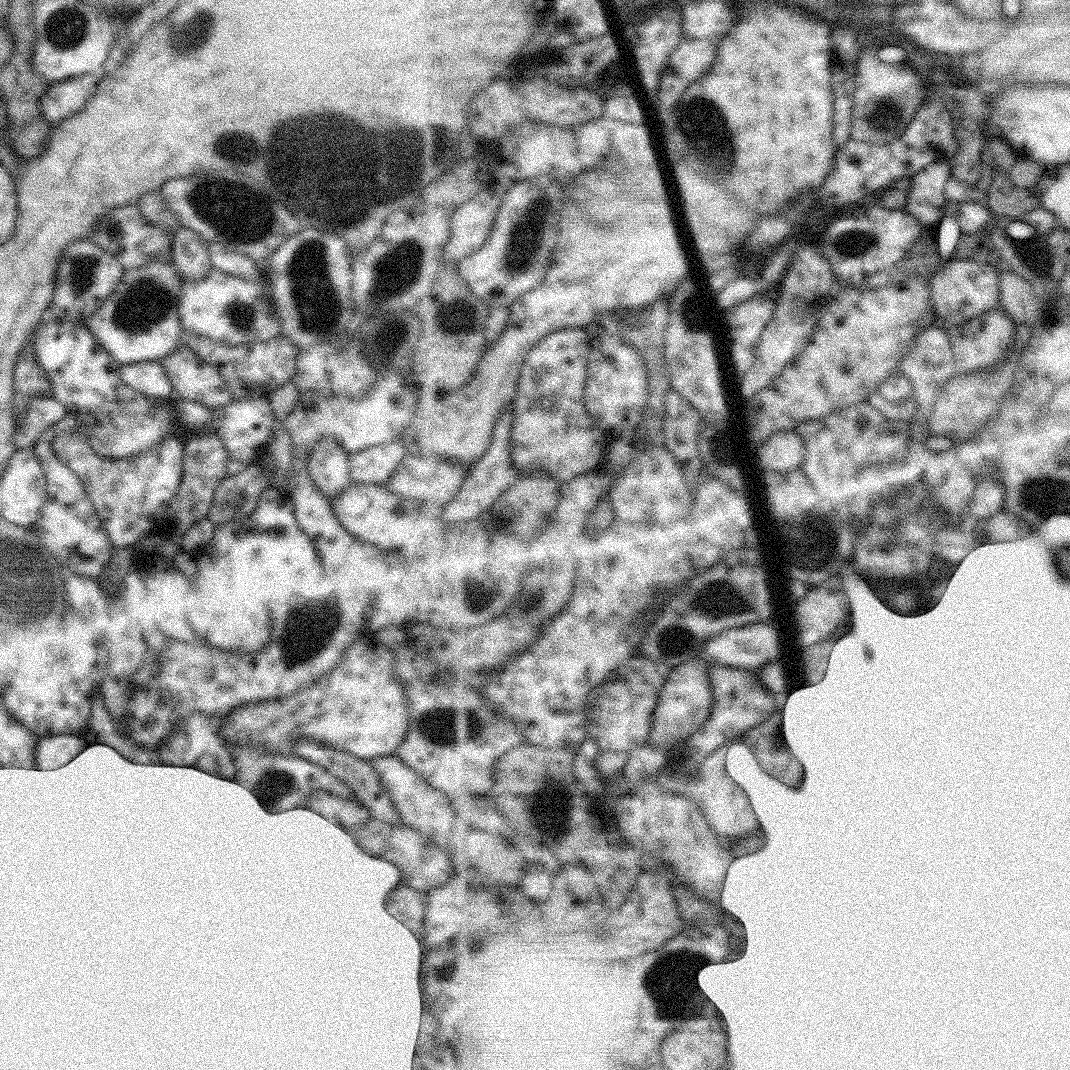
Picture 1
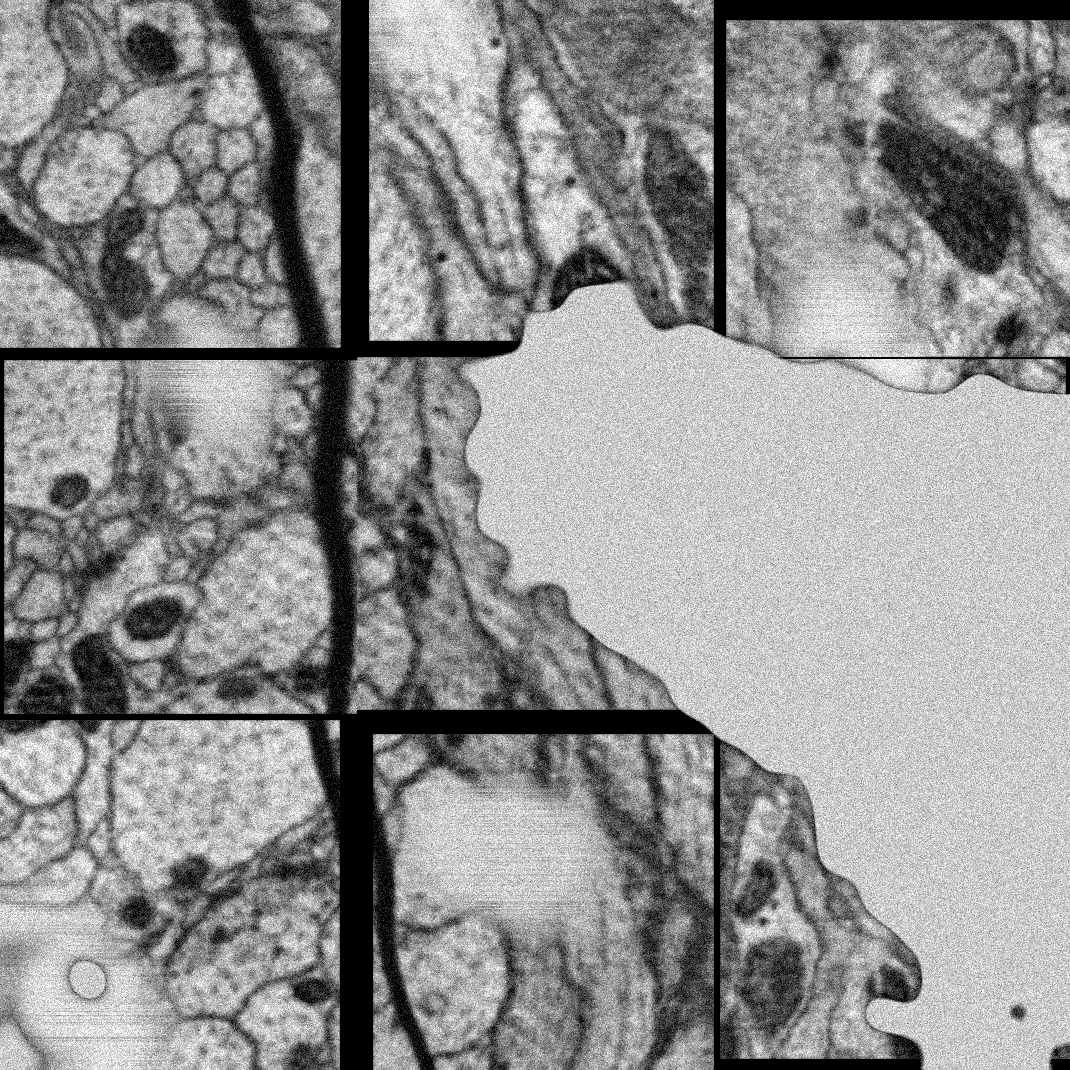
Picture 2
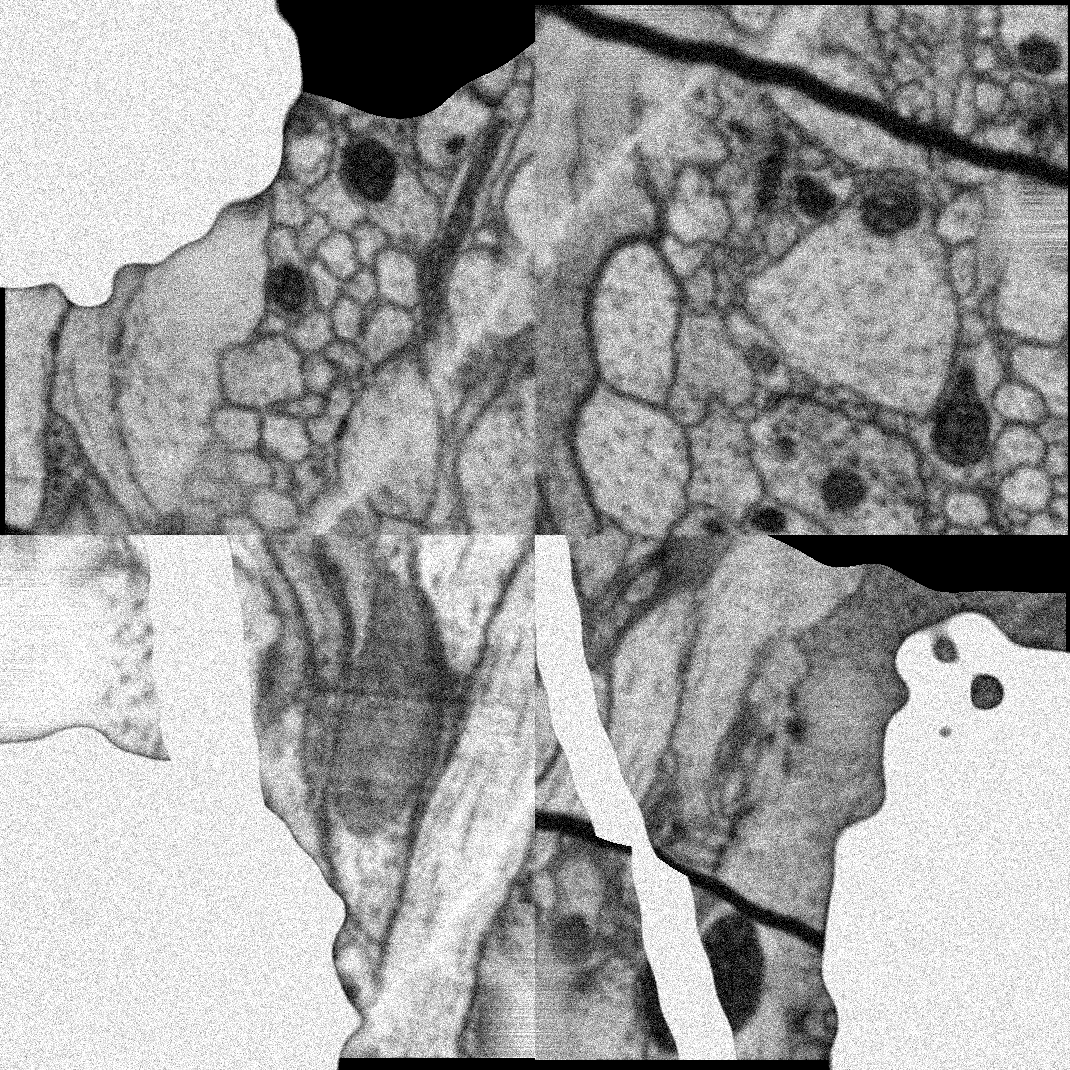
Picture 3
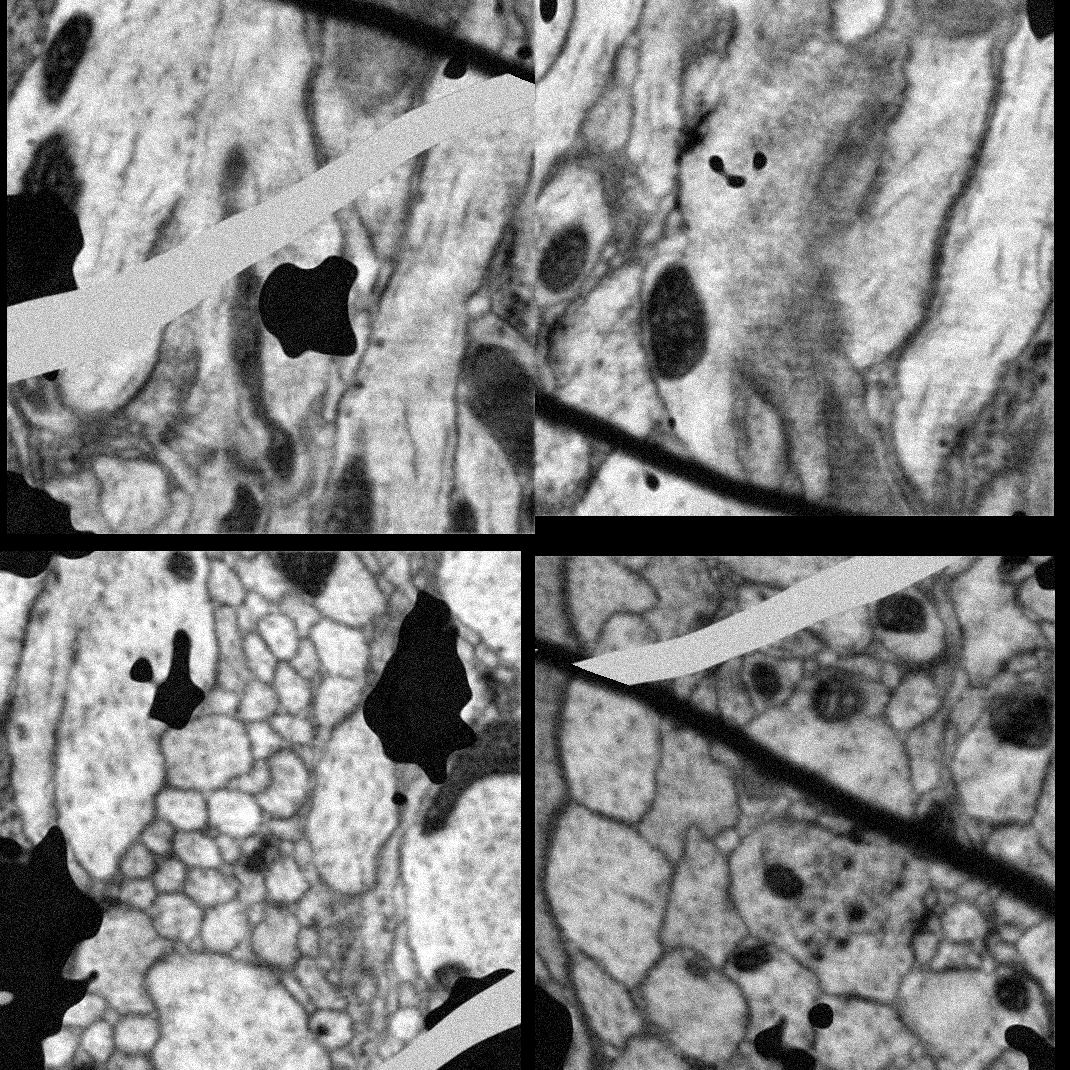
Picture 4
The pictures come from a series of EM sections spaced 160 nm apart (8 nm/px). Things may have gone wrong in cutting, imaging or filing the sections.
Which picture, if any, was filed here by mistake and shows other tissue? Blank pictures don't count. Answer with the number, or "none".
1

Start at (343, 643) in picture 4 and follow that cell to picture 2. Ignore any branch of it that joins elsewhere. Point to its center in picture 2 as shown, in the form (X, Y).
(155, 184)

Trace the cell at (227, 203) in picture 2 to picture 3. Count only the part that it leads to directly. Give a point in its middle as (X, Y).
(348, 317)

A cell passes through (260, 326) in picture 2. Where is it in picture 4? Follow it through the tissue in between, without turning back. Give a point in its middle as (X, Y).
(233, 813)

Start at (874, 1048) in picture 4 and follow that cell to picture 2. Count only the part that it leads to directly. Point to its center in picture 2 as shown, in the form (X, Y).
(204, 1058)

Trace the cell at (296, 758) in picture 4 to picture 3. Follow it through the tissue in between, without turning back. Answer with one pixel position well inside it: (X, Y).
(321, 431)

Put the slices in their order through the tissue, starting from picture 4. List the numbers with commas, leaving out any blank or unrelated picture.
4, 3, 2

